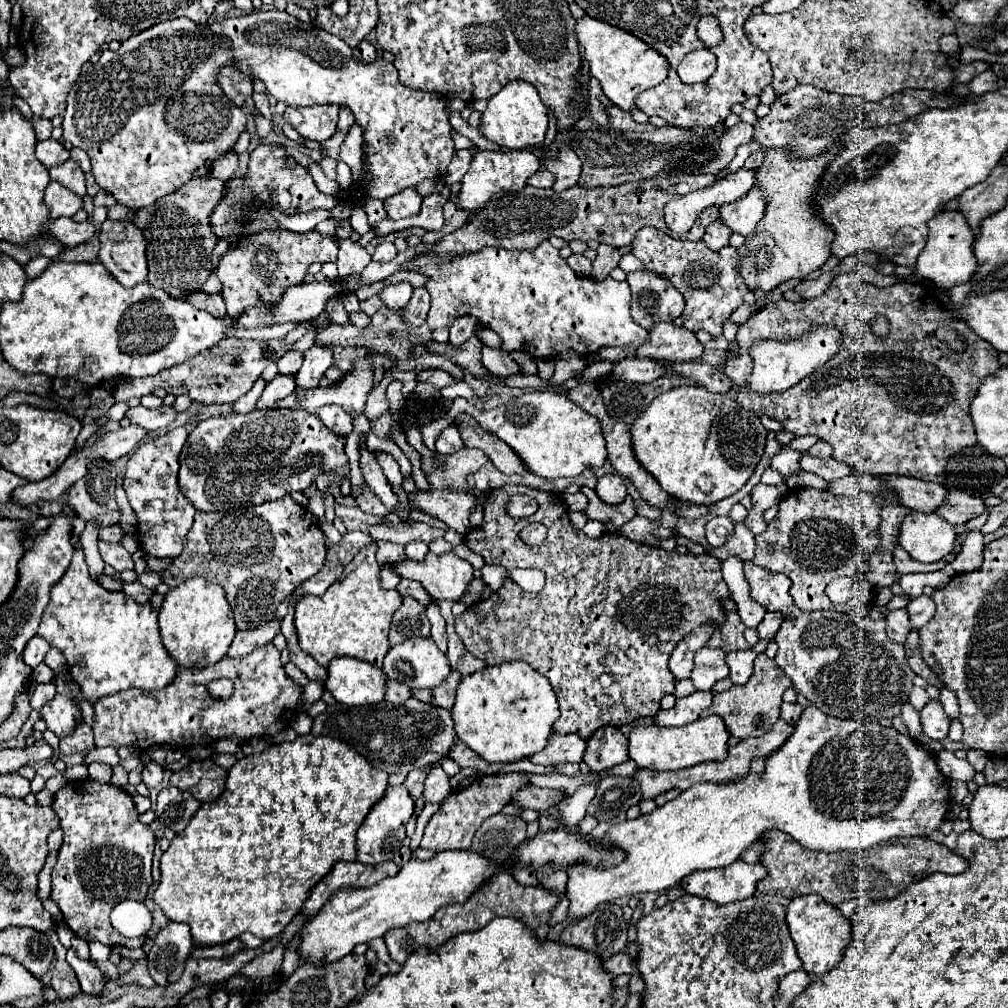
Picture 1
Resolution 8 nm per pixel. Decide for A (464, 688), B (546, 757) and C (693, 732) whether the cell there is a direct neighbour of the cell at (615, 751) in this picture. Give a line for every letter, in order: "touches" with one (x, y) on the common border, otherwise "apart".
A: apart
B: touches (583, 751)
C: touches (627, 747)

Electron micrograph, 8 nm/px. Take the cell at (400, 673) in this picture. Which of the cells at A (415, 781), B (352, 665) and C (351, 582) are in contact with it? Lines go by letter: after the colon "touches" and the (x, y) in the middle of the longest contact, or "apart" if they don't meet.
A: apart
B: touches (384, 673)
C: touches (385, 655)

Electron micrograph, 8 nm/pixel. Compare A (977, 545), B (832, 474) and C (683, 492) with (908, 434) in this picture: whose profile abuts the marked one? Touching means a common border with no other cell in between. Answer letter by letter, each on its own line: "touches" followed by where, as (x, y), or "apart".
A: apart
B: touches (844, 463)
C: touches (743, 405)

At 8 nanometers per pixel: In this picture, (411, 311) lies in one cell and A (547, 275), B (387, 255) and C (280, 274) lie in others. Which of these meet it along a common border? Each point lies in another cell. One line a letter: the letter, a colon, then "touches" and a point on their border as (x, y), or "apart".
A: touches (429, 301)
B: apart
C: apart

